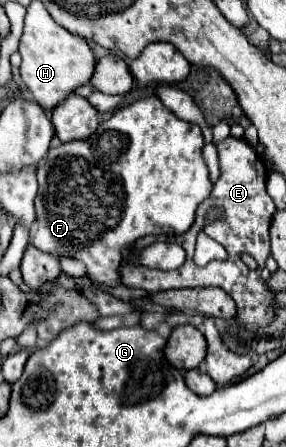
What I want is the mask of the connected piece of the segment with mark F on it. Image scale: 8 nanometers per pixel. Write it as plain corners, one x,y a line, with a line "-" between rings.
155,95
137,99
135,103
113,111
113,115
103,121
93,135
49,149
45,161
37,165
37,229
31,245
59,259
79,259
85,263
89,279
105,283
109,287
117,287
117,269
123,261
121,253
125,249
129,249
139,237
145,235
183,235
195,221
199,203
203,203
203,199
211,195
213,183
201,159
201,147
201,127
179,119

